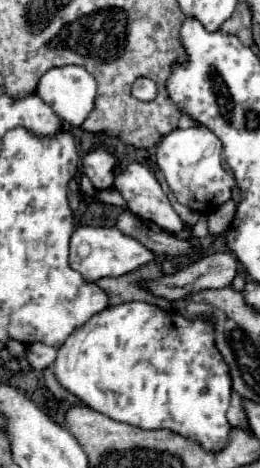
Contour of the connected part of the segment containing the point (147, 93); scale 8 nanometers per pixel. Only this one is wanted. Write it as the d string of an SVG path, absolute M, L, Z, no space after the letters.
M139 79L137 85L133 85L133 95L141 101L153 101L157 97L157 85L149 79Z

